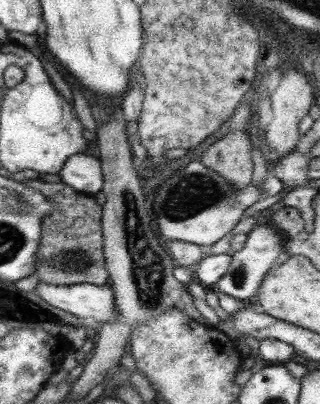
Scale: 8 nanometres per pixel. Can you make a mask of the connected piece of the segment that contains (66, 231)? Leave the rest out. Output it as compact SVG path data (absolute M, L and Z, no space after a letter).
M37 178L25 184L37 189L53 203L51 215L43 219L43 239L35 253L35 273L40 277L39 281L50 285L107 285L109 275L105 268L101 228L103 206L96 202L93 195L76 191L62 181L50 183Z

